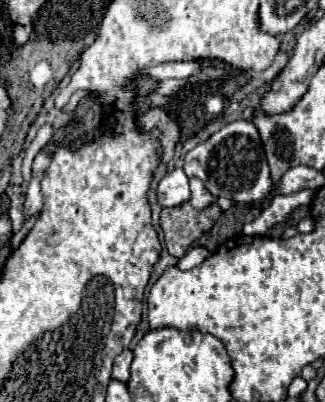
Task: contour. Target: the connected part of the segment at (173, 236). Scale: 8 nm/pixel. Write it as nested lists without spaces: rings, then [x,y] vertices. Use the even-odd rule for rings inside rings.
[[[189,202],[175,208],[163,208],[161,226],[165,230],[165,244],[169,254],[183,258],[191,244],[215,224],[219,214],[221,210],[217,204],[211,204],[205,210],[195,210]]]

